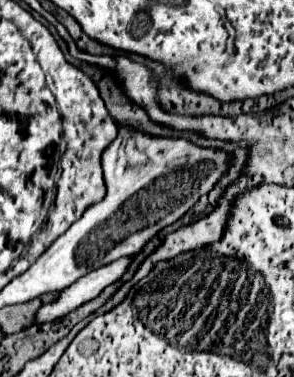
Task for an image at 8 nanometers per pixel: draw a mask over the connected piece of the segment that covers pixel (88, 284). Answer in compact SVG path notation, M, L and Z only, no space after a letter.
M119 258L109 266L101 266L101 270L93 270L85 274L83 278L73 282L73 286L67 286L65 290L61 290L53 302L43 304L35 314L35 324L45 324L57 318L63 318L75 308L79 308L81 304L93 300L105 286L117 282L123 276L129 262L131 258Z

